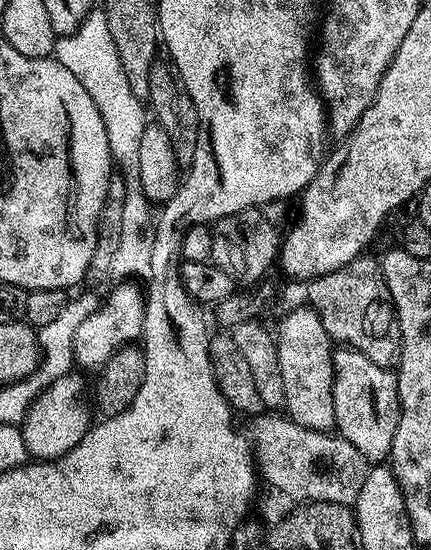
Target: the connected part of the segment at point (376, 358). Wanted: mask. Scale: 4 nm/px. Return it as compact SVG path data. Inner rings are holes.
M365 254L325 276L307 281L307 303L322 318L329 340L366 354L370 362L391 369L400 355L400 327L390 290L380 273L379 259Z

